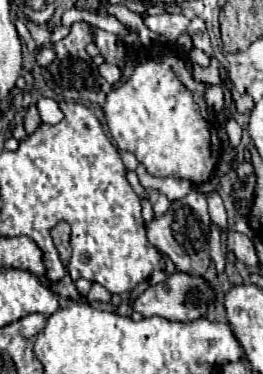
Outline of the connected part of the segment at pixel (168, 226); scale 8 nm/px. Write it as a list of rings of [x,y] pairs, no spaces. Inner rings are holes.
[[[193,190],[181,200],[171,202],[169,210],[163,216],[155,216],[149,226],[147,226],[147,238],[149,242],[169,256],[179,272],[187,274],[197,274],[203,276],[205,270],[209,268],[209,228],[211,228],[211,218],[207,212],[207,200],[203,194]]]

